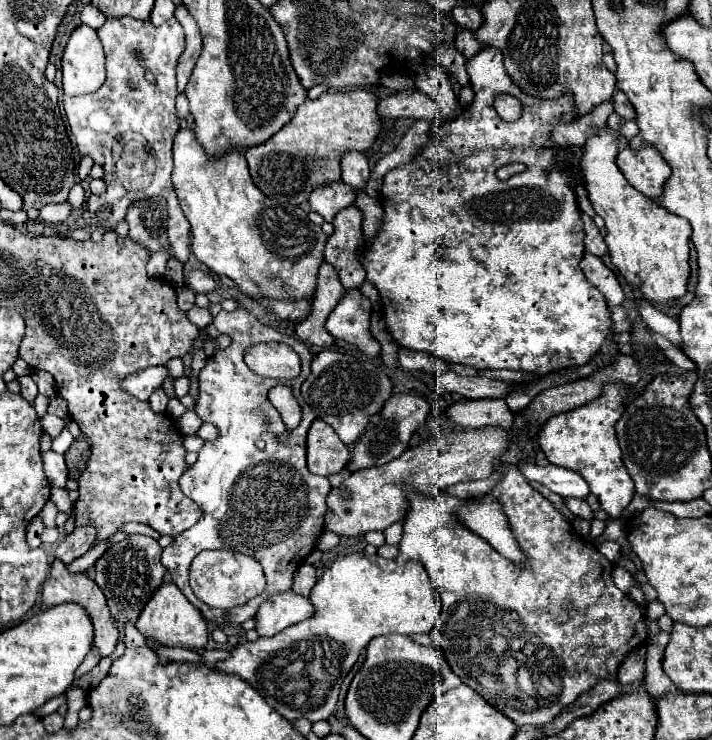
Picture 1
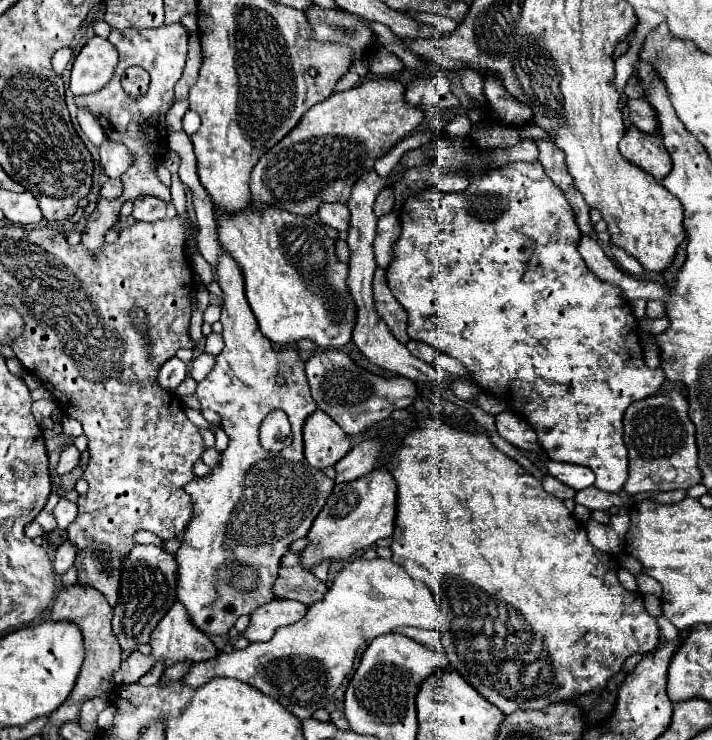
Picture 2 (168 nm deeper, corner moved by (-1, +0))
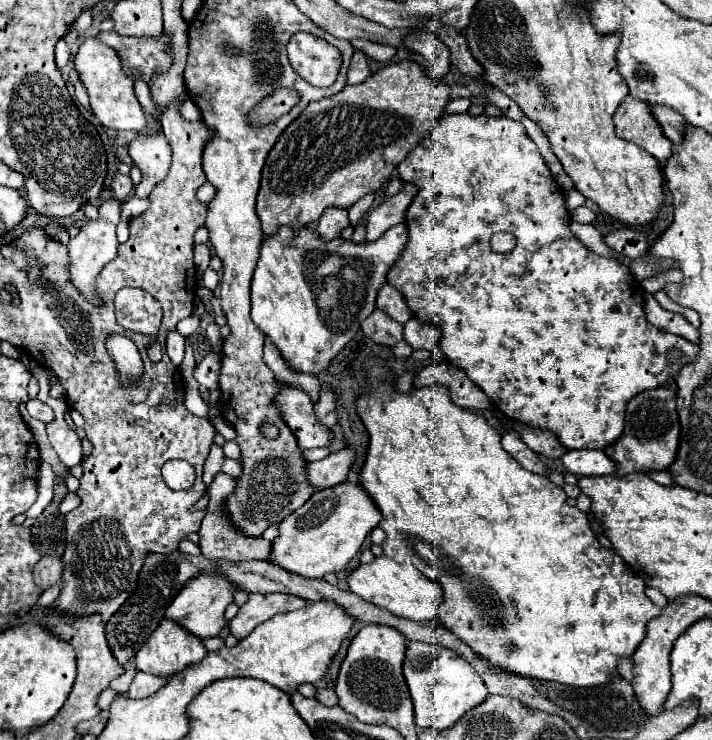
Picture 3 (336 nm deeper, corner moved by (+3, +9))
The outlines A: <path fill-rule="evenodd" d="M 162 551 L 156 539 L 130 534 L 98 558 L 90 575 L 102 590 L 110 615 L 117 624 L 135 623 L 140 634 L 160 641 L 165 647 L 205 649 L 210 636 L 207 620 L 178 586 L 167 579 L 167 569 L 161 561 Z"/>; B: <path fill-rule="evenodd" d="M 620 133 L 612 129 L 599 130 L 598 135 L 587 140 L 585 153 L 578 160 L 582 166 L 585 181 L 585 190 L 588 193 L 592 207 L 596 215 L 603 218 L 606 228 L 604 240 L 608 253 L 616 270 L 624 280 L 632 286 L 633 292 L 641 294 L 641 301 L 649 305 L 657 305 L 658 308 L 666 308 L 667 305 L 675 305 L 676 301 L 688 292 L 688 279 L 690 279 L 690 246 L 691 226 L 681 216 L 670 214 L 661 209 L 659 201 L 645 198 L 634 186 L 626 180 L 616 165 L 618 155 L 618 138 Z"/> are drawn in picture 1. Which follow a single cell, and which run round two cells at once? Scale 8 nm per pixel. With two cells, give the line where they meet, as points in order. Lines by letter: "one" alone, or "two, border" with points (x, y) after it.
A: two, border (167, 579), (144, 602), (135, 622)
B: one

